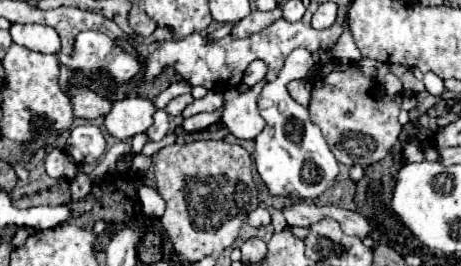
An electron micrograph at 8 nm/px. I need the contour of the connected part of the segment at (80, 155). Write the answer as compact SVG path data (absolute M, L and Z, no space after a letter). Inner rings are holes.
M95 125L75 127L67 139L65 151L75 159L77 165L95 163L105 153L103 131Z

